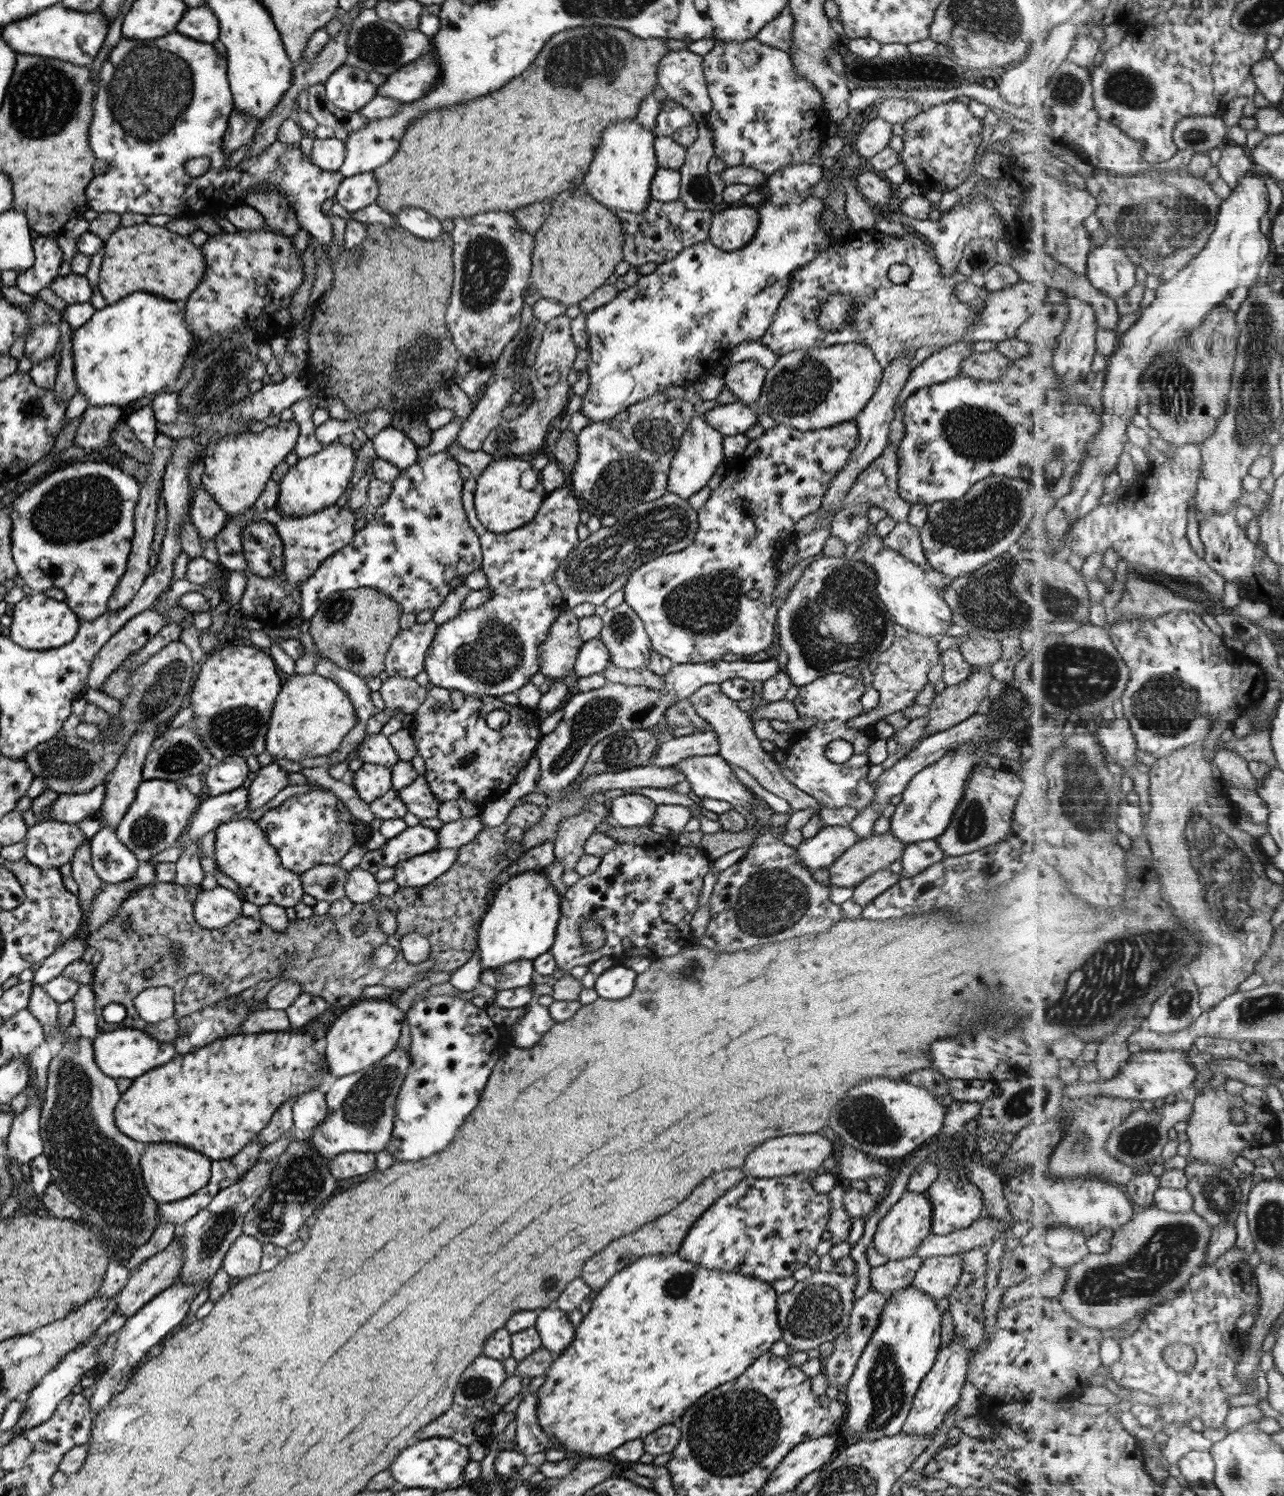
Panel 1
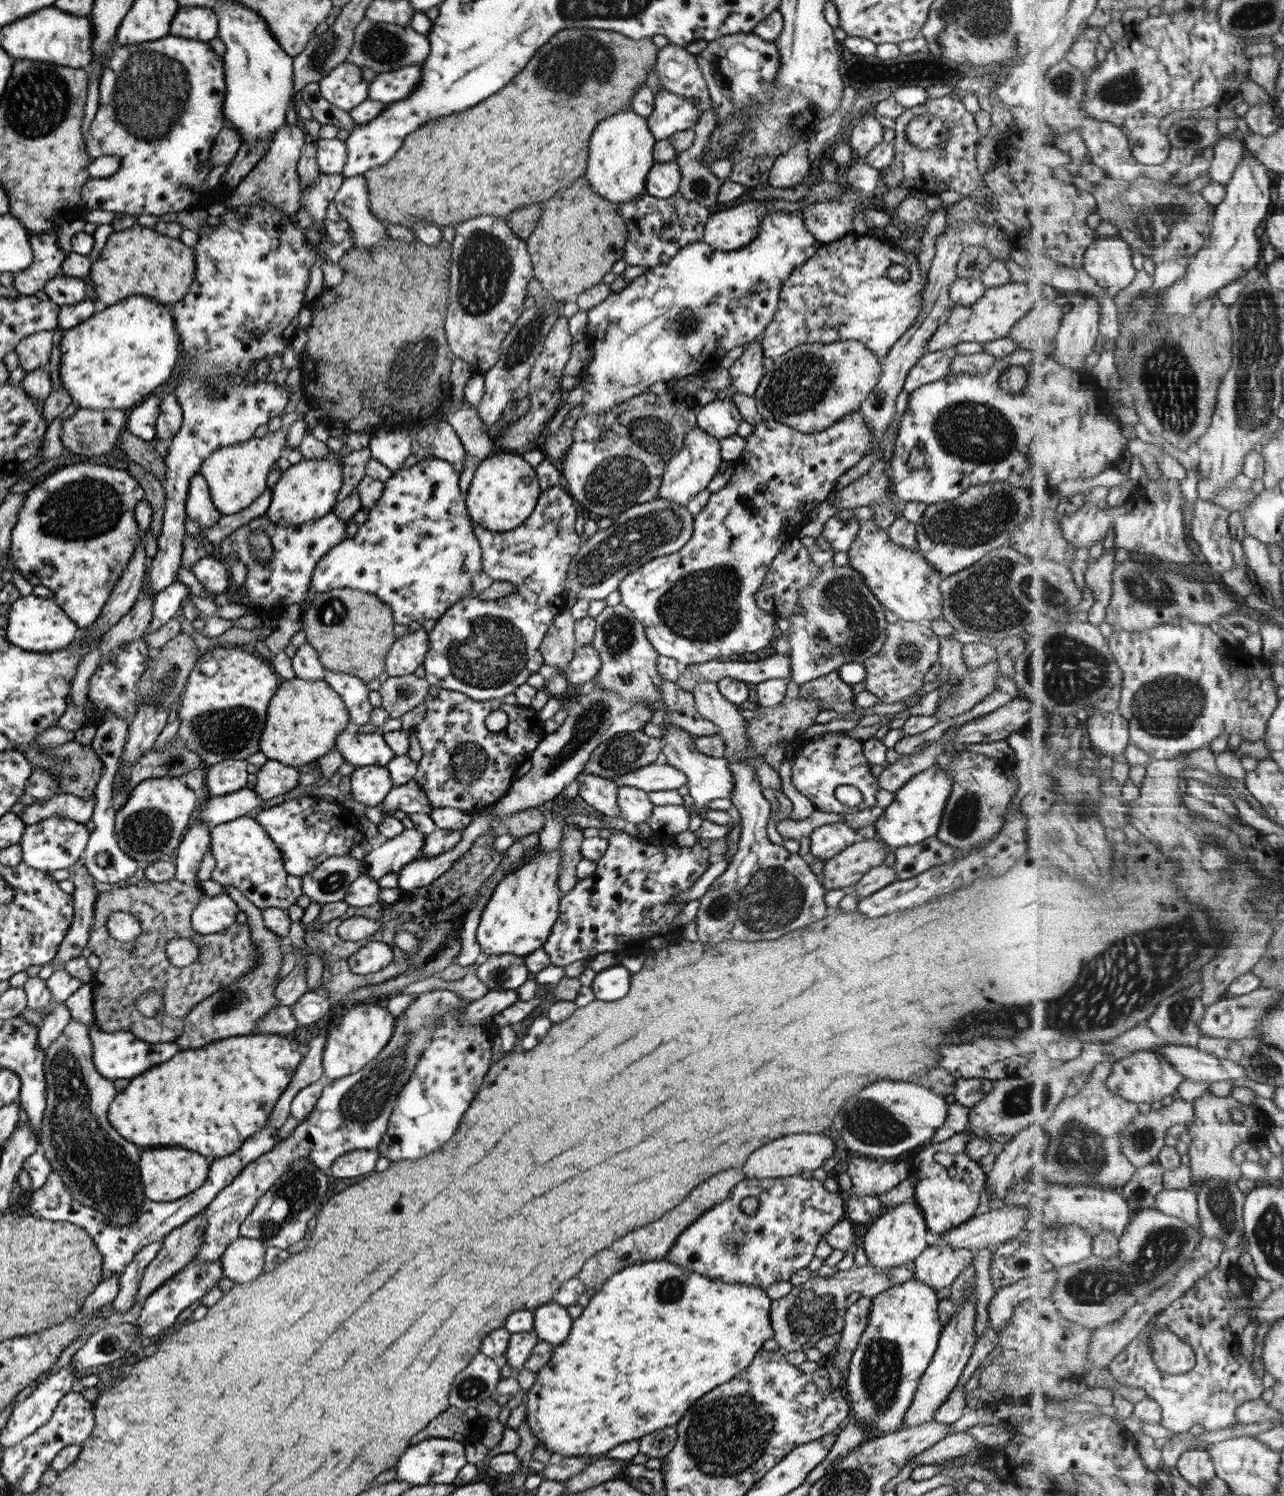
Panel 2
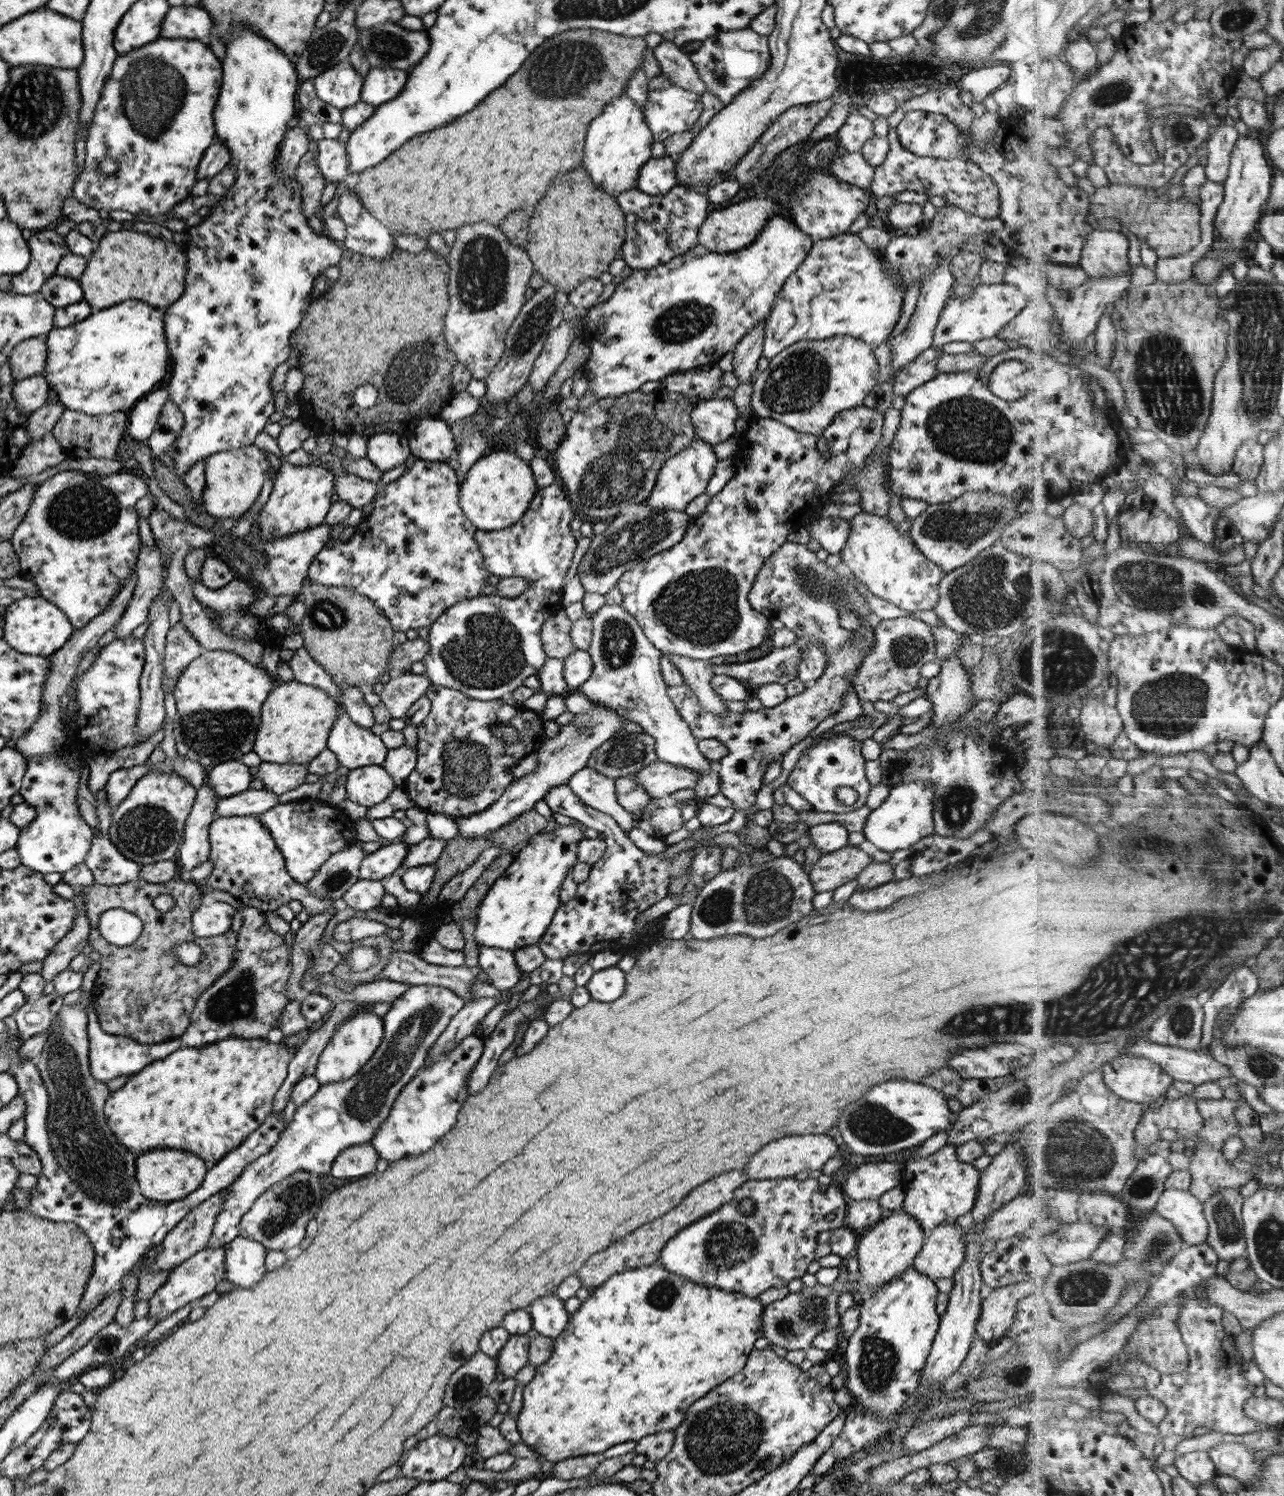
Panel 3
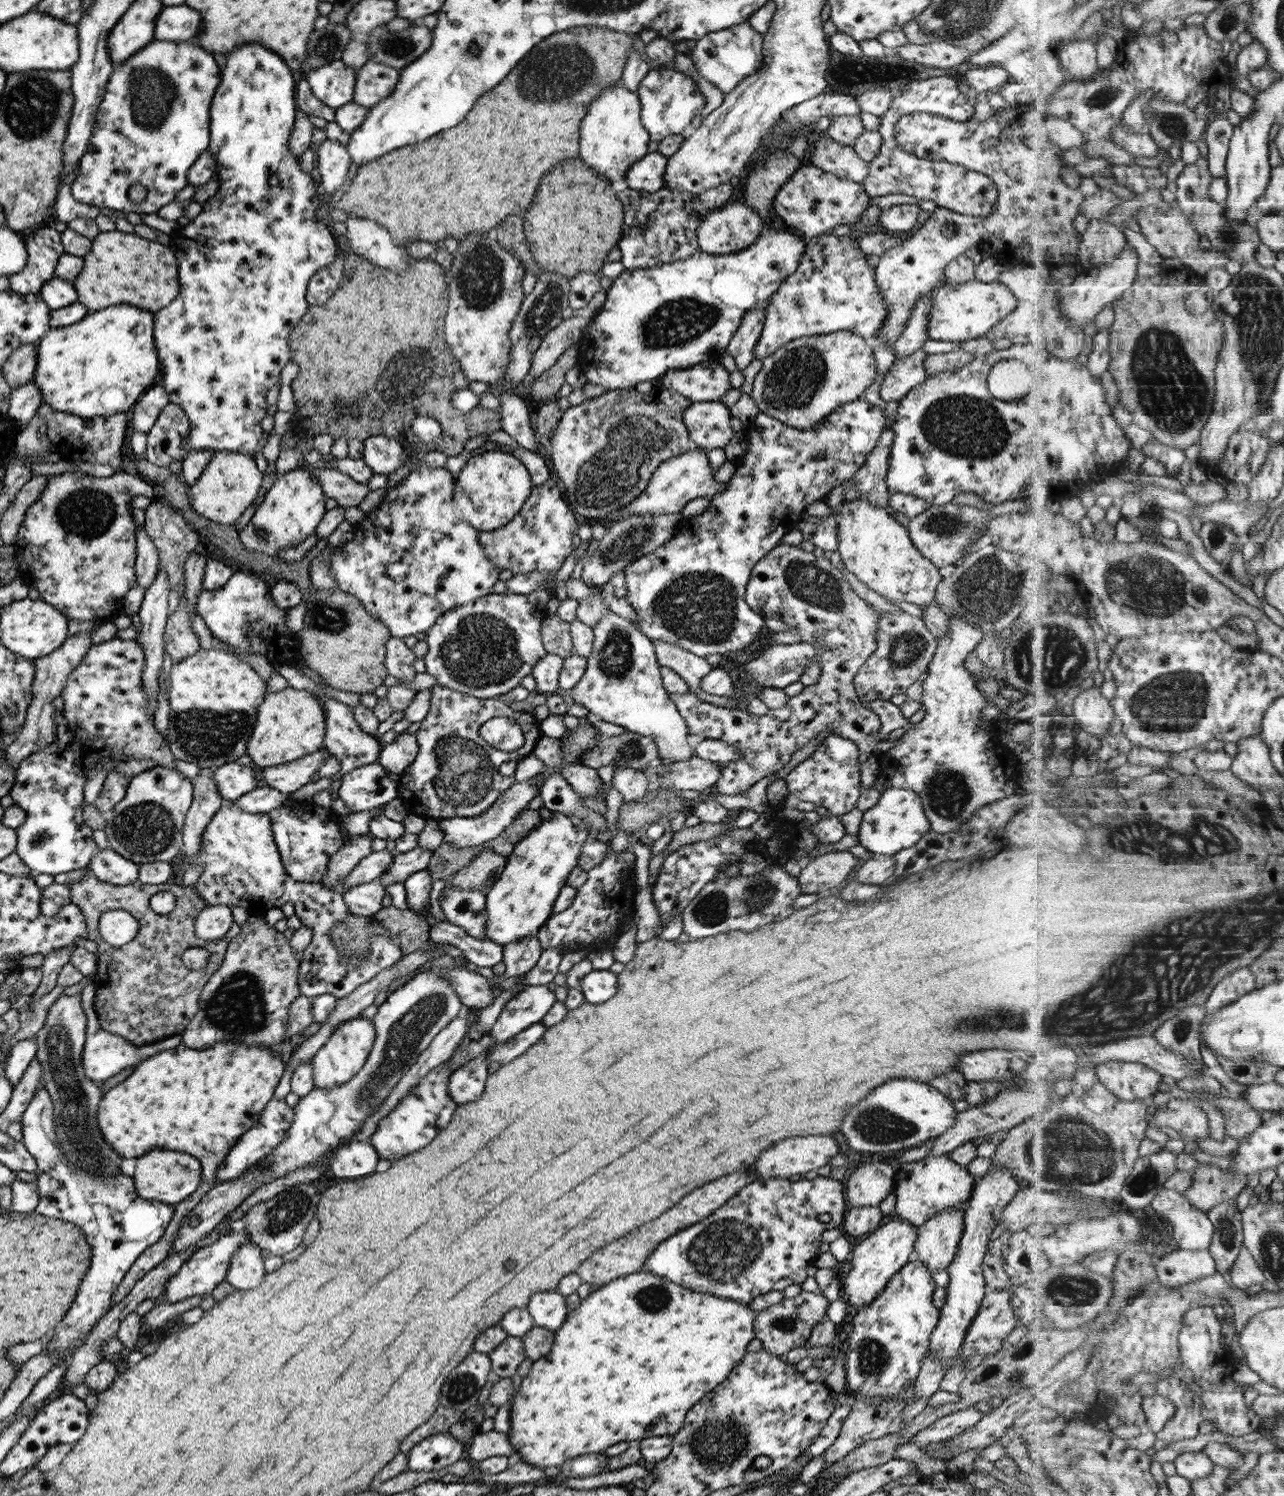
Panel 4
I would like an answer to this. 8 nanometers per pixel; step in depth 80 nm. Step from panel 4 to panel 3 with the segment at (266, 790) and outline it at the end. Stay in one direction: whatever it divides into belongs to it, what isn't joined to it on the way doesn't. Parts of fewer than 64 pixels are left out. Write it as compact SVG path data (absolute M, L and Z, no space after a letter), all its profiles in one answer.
M247 789L239 794L219 798L214 816L258 816L277 805L277 795L265 789Z

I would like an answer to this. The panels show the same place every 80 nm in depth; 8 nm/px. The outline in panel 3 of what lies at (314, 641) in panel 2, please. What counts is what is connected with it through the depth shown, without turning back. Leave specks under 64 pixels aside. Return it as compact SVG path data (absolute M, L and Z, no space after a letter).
M308 576L302 582L299 596L305 610L299 624L299 634L303 639L302 648L331 677L336 684L357 686L368 689L379 687L379 677L388 672L389 654L392 652L393 630L385 615L361 593L350 588L326 587L314 583Z

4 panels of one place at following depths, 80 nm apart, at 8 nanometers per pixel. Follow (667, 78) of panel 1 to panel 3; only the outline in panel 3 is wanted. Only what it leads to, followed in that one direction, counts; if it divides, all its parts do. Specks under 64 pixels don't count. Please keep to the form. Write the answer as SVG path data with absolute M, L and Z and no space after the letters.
M662 40L652 48L652 52L661 75L665 75L672 83L699 96L705 90L706 86L698 77L693 63L688 59L688 54L683 53L677 45Z

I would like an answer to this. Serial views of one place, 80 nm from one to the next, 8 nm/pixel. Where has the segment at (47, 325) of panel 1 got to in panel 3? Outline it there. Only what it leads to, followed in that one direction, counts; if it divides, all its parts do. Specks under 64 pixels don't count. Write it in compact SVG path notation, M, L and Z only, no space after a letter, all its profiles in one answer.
M35 336L22 340L9 353L8 363L13 382L29 378L44 368L46 359L46 338Z

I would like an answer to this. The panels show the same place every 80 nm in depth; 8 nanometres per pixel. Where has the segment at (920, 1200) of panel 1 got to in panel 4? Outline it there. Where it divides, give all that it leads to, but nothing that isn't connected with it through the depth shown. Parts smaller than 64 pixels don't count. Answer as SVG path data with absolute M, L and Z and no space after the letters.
M893 1216L886 1218L873 1232L858 1240L847 1259L851 1269L840 1279L840 1294L847 1312L855 1313L869 1304L888 1283L898 1268L905 1266L913 1256L916 1231L906 1220Z

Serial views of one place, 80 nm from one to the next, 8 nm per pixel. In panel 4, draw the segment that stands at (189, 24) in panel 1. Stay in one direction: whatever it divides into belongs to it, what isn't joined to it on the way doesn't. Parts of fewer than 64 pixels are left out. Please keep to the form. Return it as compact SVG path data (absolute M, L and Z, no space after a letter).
M185 4L163 7L153 23L153 38L164 41L193 41L199 24L198 11Z

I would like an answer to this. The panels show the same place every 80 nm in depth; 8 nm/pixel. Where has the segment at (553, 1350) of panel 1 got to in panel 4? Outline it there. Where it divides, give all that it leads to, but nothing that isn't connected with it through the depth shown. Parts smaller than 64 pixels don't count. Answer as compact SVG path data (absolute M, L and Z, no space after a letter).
M555 1290L533 1294L525 1307L533 1324L549 1329L552 1333L561 1326L569 1311L564 1296Z

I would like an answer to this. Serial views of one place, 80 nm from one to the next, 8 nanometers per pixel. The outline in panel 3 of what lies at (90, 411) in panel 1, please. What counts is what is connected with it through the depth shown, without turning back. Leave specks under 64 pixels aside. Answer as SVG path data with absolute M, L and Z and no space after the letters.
M65 409L57 418L57 422L55 422L50 433L66 456L112 459L117 451L119 440L123 437L123 433L126 433L127 417L128 415L124 411L91 416L77 410Z

